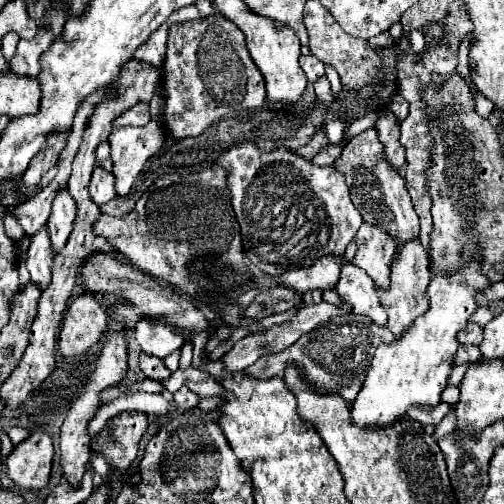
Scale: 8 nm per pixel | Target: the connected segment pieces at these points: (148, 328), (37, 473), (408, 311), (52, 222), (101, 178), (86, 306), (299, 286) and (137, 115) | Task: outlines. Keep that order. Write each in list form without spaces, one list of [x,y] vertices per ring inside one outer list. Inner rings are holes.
[[[145,318],[137,322],[135,338],[143,352],[157,358],[165,358],[183,346],[183,338],[173,328],[157,322],[149,322]]]
[[[33,432],[15,444],[7,456],[7,476],[23,490],[41,490],[49,484],[53,440],[47,432]]]
[[[415,238],[413,242],[405,242],[405,246],[399,248],[399,256],[391,266],[391,284],[389,290],[381,290],[379,286],[375,286],[381,304],[385,306],[385,312],[389,316],[389,330],[399,336],[419,314],[423,314],[429,306],[427,296],[425,296],[425,288],[431,280],[431,270],[429,270],[429,256],[423,250],[419,238]]]
[[[59,190],[57,198],[53,198],[51,206],[51,216],[47,220],[51,244],[55,250],[61,250],[65,246],[65,240],[71,234],[71,224],[75,220],[75,202],[69,198],[69,190]]]
[[[101,166],[93,168],[89,192],[91,192],[93,202],[97,202],[99,206],[109,202],[111,198],[115,198],[115,178],[113,178],[113,172],[107,172]]]
[[[91,296],[77,298],[71,302],[61,334],[59,334],[59,352],[63,356],[75,356],[93,346],[101,332],[107,330],[107,312],[105,308]]]
[[[323,256],[315,260],[311,266],[299,268],[299,270],[289,270],[279,276],[279,284],[293,288],[297,292],[307,292],[307,290],[325,290],[333,288],[335,282],[339,280],[339,260],[337,256]]]
[[[139,102],[137,106],[133,106],[133,108],[131,108],[131,110],[127,110],[125,114],[121,114],[121,116],[113,122],[113,126],[125,126],[125,124],[145,126],[149,120],[151,120],[151,114],[149,114],[149,104]]]

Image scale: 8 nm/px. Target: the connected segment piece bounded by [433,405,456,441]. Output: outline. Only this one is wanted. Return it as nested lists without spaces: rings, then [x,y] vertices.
[[[451,405],[449,412],[447,415],[442,419],[442,421],[436,426],[435,432],[433,437],[436,441],[439,438],[444,438],[445,436],[451,434],[456,426],[456,416],[455,416],[455,405]]]

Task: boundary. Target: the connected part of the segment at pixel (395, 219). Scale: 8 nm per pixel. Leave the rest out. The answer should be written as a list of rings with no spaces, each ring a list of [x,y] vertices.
[[[367,128],[365,132],[353,136],[345,144],[341,156],[335,160],[333,166],[345,176],[345,182],[351,192],[351,200],[361,212],[363,220],[375,222],[381,228],[389,230],[397,240],[397,248],[405,240],[411,240],[419,234],[419,218],[413,210],[409,192],[405,188],[405,178],[399,174],[397,168],[389,166],[385,158],[385,148],[381,146],[381,140],[375,128]]]

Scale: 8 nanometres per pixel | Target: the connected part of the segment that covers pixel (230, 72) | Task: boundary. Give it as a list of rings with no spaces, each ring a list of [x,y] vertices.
[[[215,11],[208,17],[171,24],[163,60],[163,126],[173,140],[199,136],[211,124],[237,112],[257,110],[265,102],[265,82],[251,60],[245,36],[237,26]]]

